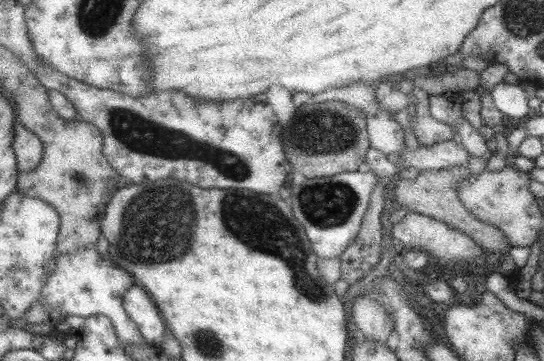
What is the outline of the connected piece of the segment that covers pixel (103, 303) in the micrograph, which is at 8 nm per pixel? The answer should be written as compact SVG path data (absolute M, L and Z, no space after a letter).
M87 248L79 254L65 254L58 257L57 269L50 275L44 289L44 299L40 299L30 309L29 314L21 319L29 324L51 321L58 325L69 316L87 319L95 315L105 315L114 322L116 333L125 345L148 345L139 332L139 326L129 318L124 302L126 293L135 284L138 284L138 279L133 274L110 259L103 259L101 252L95 248Z

